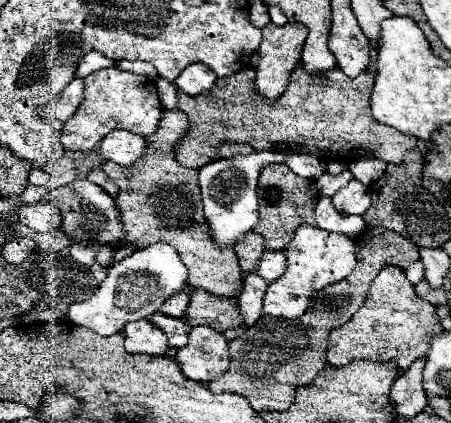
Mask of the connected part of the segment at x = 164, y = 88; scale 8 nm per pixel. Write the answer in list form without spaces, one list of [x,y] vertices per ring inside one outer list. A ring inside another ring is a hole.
[[[157,78],[155,84],[157,84],[159,98],[161,98],[163,106],[165,106],[165,108],[175,108],[175,106],[177,106],[177,96],[175,96],[175,94],[177,94],[177,86],[175,86],[173,82],[165,80],[165,78]]]

